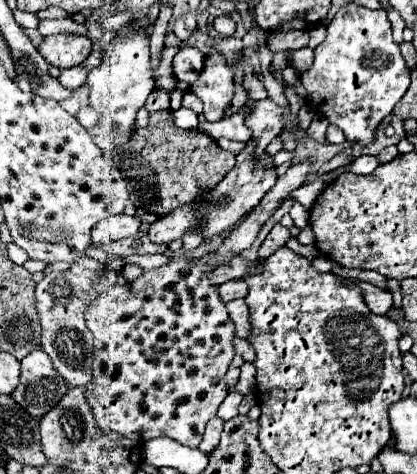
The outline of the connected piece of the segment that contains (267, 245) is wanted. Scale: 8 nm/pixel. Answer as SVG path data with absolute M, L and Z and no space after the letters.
M276 224L276 226L270 230L270 234L266 236L266 240L262 242L262 246L258 248L258 256L260 256L262 260L268 258L272 252L276 252L278 248L282 248L282 246L286 244L288 236L290 236L290 230L284 228L284 226L280 226L280 224Z

